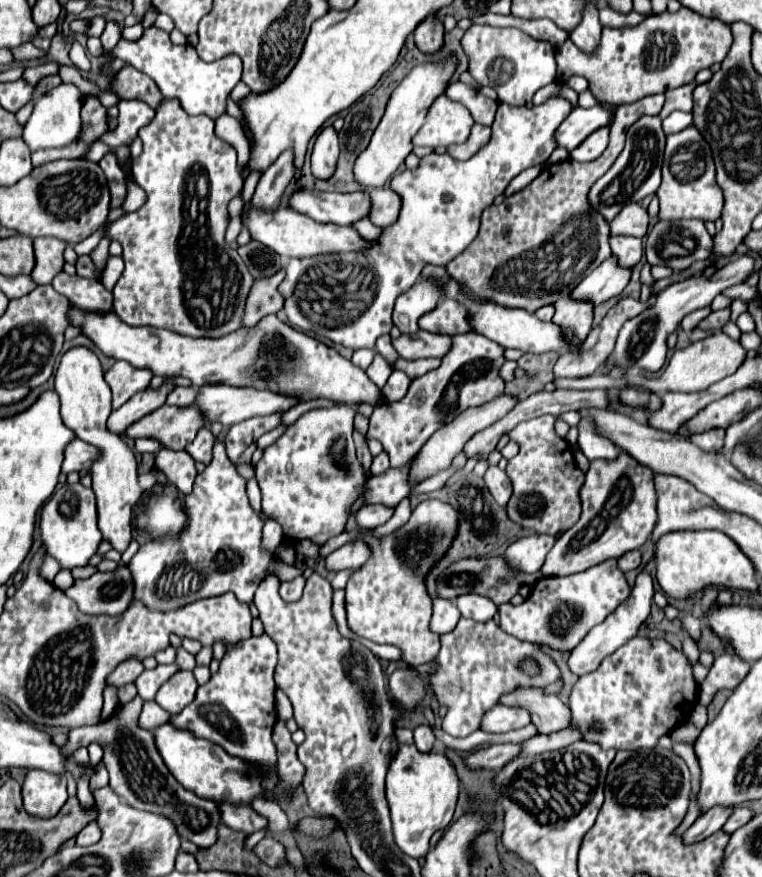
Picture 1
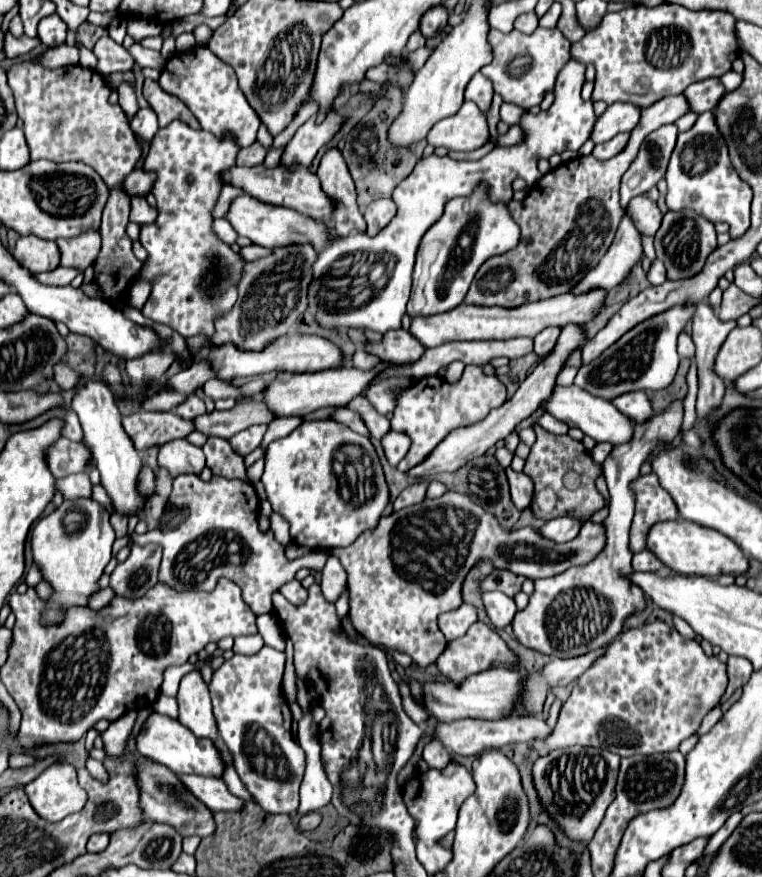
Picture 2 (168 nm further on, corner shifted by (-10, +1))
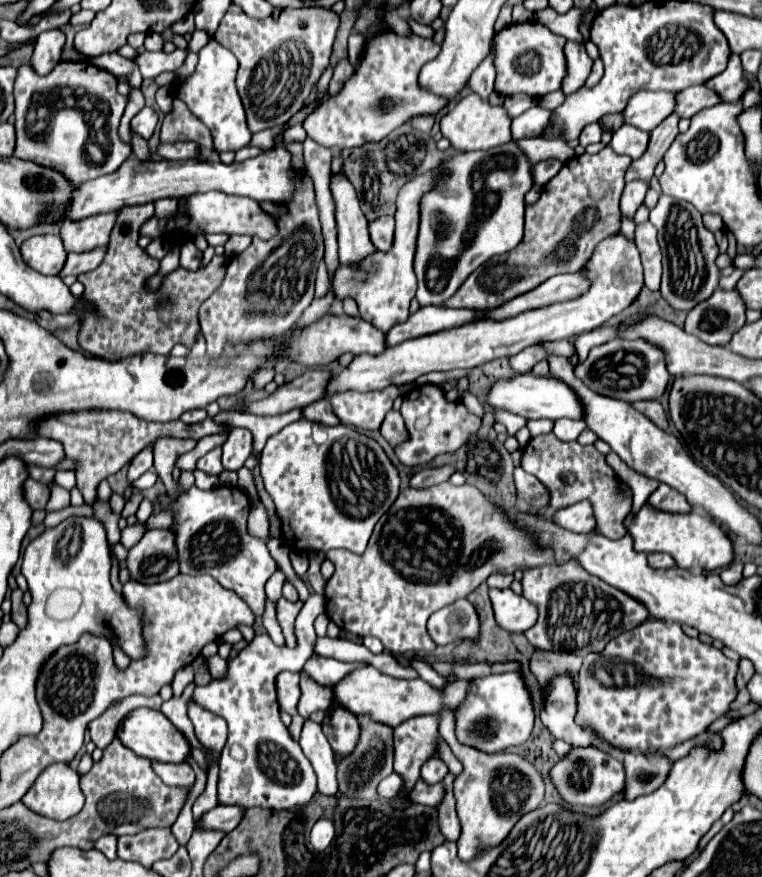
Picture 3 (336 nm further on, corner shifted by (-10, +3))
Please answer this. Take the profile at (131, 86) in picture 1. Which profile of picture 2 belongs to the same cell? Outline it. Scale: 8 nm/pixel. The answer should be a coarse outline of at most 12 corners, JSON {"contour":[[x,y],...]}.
{"contour":[[145,80],[143,96],[161,128],[181,120],[195,130],[197,118],[157,82]]}

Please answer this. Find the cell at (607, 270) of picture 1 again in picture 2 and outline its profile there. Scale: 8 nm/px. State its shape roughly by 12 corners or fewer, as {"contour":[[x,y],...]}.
{"contour":[[607,292],[561,294],[519,308],[459,304],[415,316],[425,348],[535,336],[585,324]]}

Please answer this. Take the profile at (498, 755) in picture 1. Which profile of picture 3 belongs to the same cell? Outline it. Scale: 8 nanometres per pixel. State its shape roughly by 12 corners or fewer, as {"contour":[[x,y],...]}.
{"contour":[[647,620],[583,658],[577,724],[627,752],[701,734],[737,662]]}

